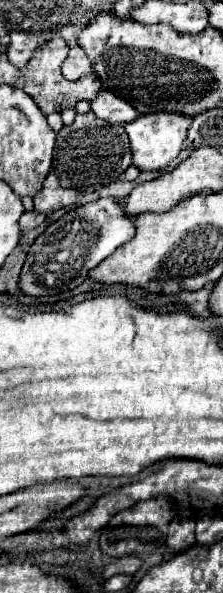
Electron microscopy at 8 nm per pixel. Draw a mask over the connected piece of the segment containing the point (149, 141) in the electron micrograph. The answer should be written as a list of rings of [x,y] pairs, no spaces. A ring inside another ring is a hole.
[[[154,112],[150,116],[138,116],[132,124],[124,124],[124,130],[130,138],[132,148],[132,164],[138,170],[152,172],[152,170],[164,170],[182,150],[182,144],[186,140],[186,130],[190,126],[192,118],[180,116],[180,114],[164,114]]]

